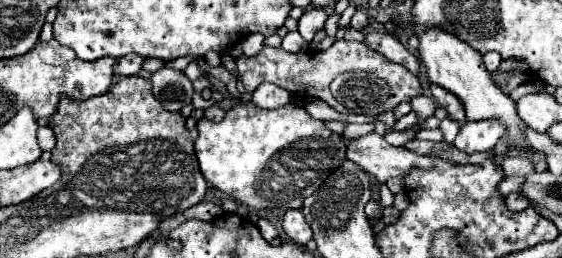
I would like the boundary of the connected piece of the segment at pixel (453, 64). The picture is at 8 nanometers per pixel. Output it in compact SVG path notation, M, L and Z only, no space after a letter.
M438 28L428 30L420 36L420 60L426 66L428 78L432 84L442 86L444 90L452 92L460 98L466 110L466 118L476 120L500 120L506 126L506 136L512 146L516 146L522 152L536 152L534 148L526 146L526 124L516 114L516 104L510 96L506 96L492 80L492 74L486 70L482 62L482 54L474 50L472 46L466 46L456 36L442 32Z

